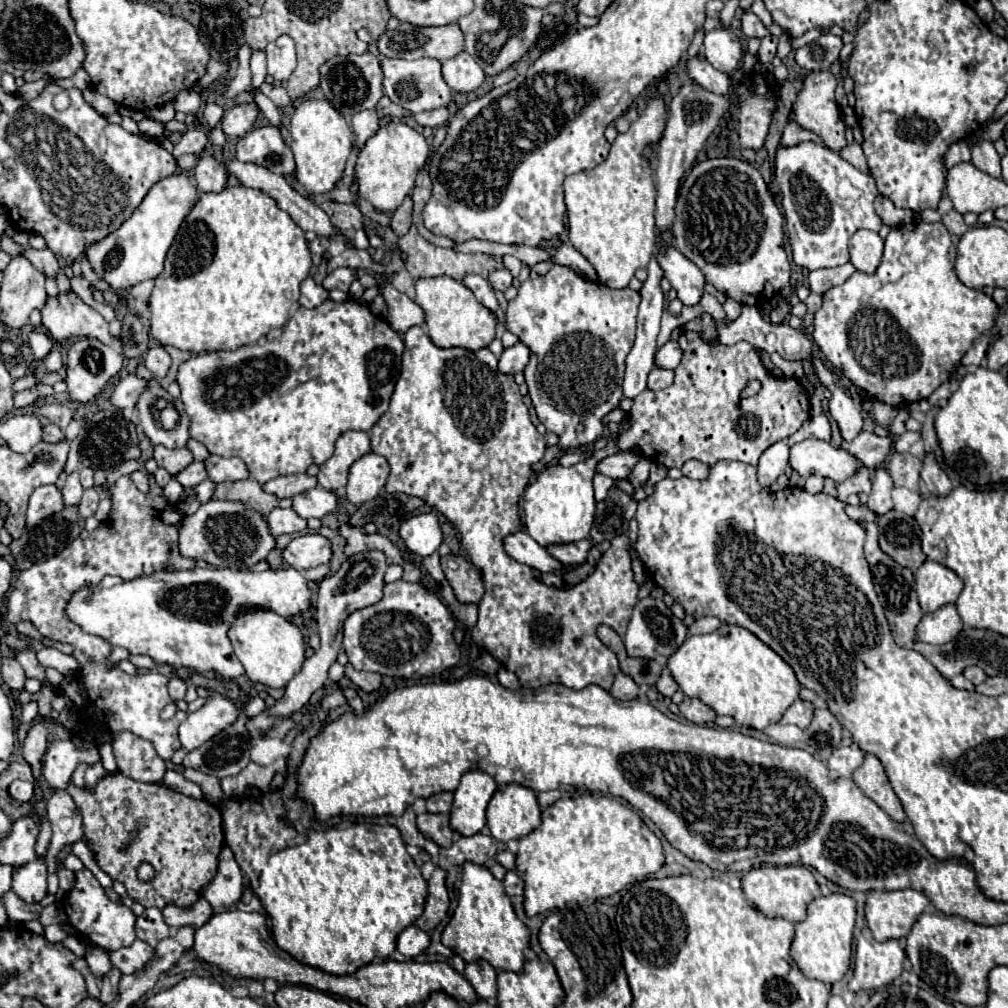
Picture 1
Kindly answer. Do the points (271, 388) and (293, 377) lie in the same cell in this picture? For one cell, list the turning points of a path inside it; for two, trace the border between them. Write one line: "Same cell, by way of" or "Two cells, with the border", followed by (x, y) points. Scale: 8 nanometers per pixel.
Same cell, by way of (283, 388)

